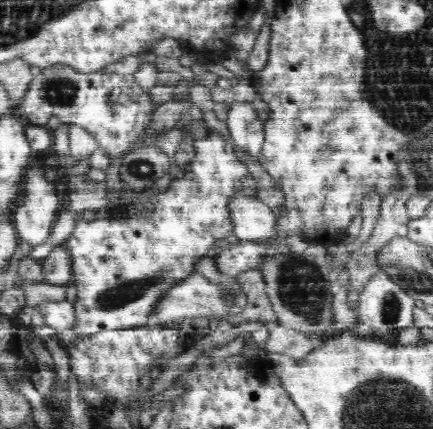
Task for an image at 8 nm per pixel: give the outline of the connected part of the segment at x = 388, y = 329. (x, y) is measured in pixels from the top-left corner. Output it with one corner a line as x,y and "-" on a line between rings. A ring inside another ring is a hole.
380,271
366,282
359,294
358,306
354,309
357,312
357,322
373,330
371,338
387,342
398,330
413,326
414,301
407,291
390,279
390,275

